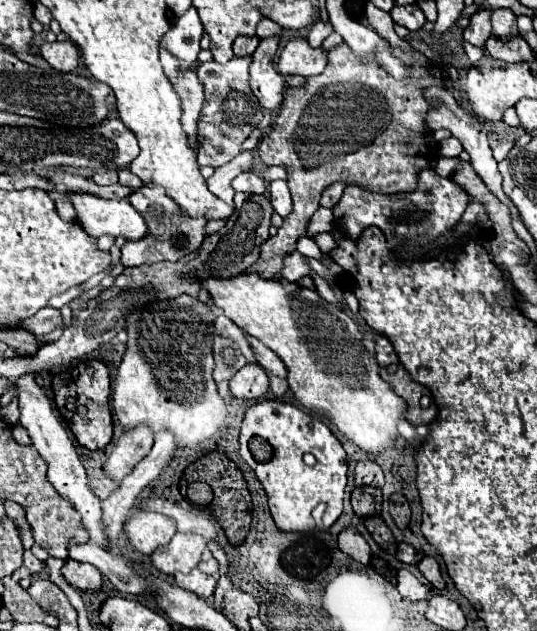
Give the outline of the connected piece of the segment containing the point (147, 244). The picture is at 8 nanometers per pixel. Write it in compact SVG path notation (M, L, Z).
M147 185L129 195L129 203L139 211L139 215L147 221L147 235L139 241L125 241L121 247L121 263L125 267L139 267L139 265L151 265L159 261L179 261L183 255L197 251L205 239L205 217L189 217L181 207L167 197L163 187L159 185Z

